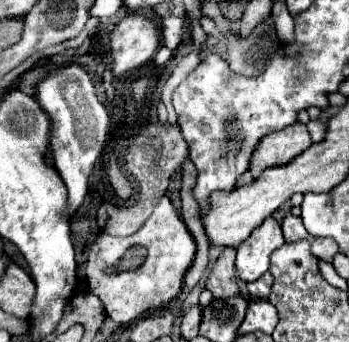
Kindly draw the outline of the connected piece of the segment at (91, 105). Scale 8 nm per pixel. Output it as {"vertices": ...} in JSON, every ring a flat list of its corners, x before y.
{"vertices":[[70,64,66,68,60,68,60,72,46,76,36,86,36,100,40,102,42,110,48,114,50,124,52,124,50,148,54,154,54,166,60,172,62,180,66,182,68,210,70,214,74,214,86,196,88,174,104,148,110,118,104,104,98,100,94,92,90,74,80,64]]}

